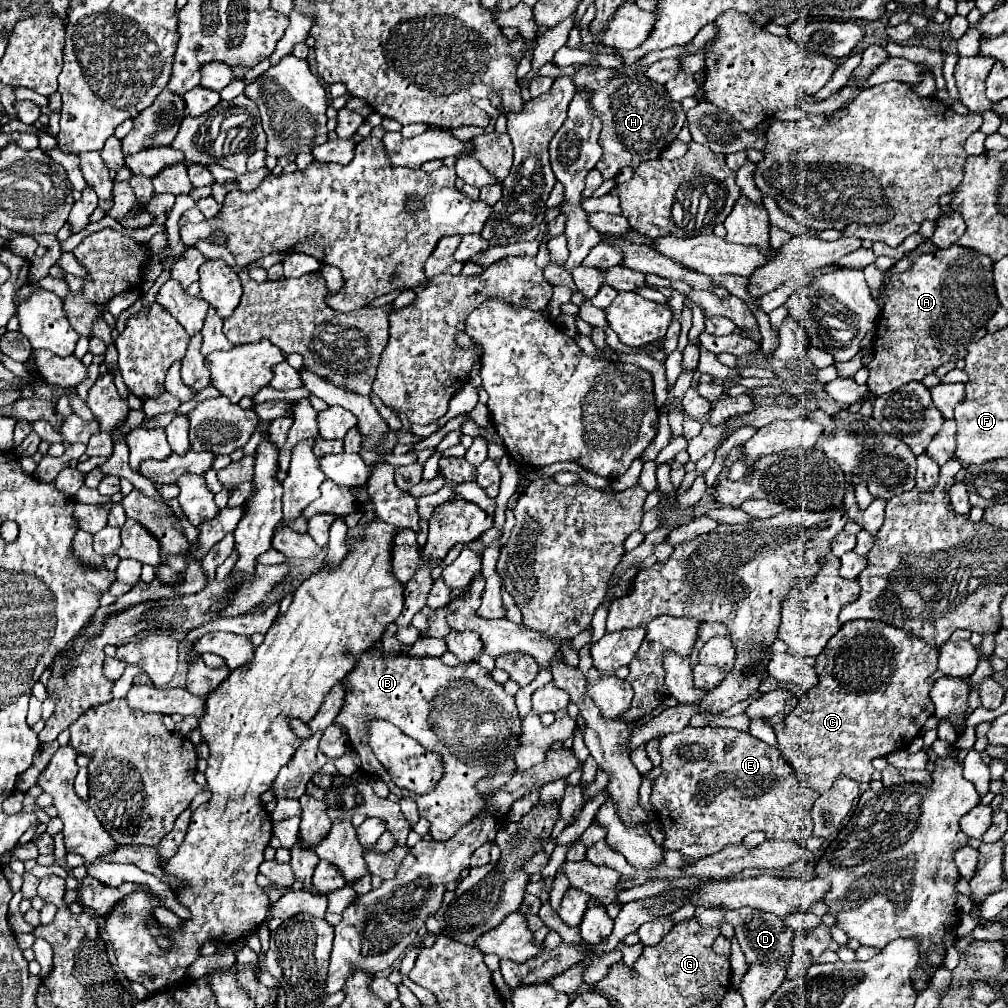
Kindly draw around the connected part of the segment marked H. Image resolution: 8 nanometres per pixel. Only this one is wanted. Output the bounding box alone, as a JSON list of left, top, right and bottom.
[538,61,686,179]

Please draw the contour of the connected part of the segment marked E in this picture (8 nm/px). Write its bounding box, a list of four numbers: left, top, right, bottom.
[650,727,818,863]

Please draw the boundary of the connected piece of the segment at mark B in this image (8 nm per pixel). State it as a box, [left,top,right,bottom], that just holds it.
[336,643,578,841]

